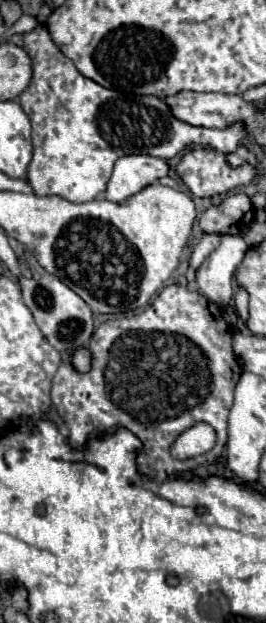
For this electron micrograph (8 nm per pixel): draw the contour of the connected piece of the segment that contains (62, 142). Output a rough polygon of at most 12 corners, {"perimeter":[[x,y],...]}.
{"perimeter":[[41,24],[27,182],[81,204],[117,158],[187,144],[235,152],[245,124],[197,128],[155,96],[123,98],[77,72]]}

